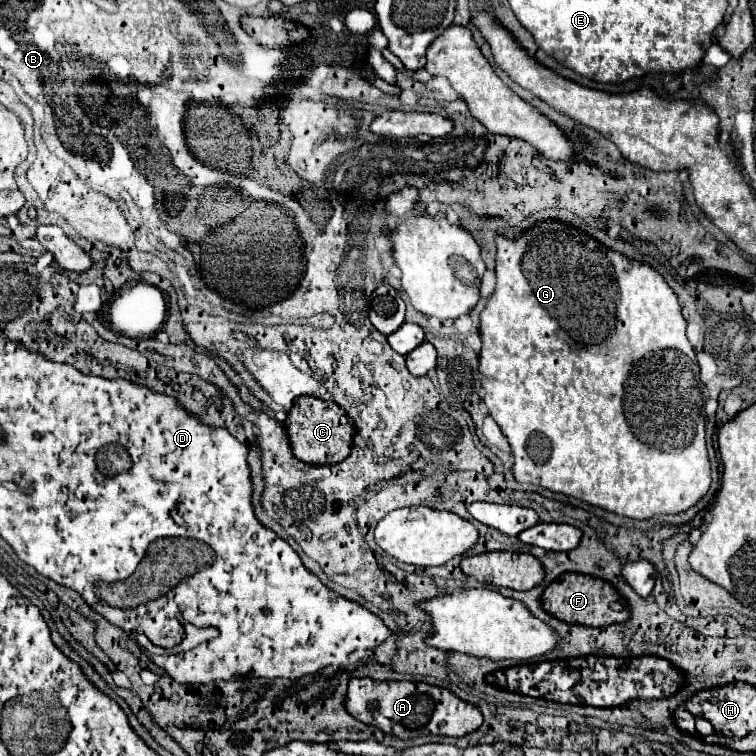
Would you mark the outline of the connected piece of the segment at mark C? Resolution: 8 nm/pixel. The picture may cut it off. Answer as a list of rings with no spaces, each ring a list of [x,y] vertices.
[[[301,396],[289,410],[289,416],[285,420],[285,428],[291,436],[291,450],[295,458],[299,458],[305,464],[339,464],[343,458],[351,454],[353,438],[355,438],[355,424],[345,414],[337,402],[313,398],[313,396]]]

